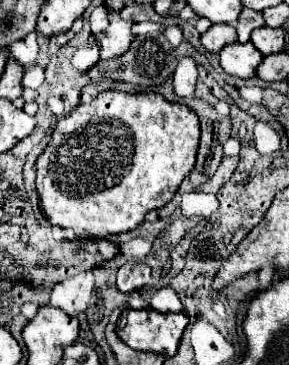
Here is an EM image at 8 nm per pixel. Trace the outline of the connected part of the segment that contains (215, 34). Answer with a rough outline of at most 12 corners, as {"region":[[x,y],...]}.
{"region":[[212,24],[200,40],[208,52],[236,42],[236,28]]}

